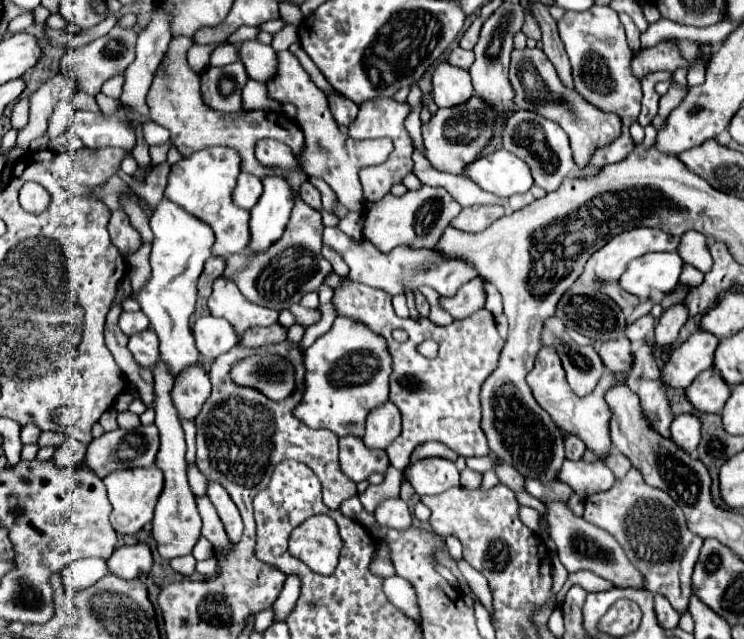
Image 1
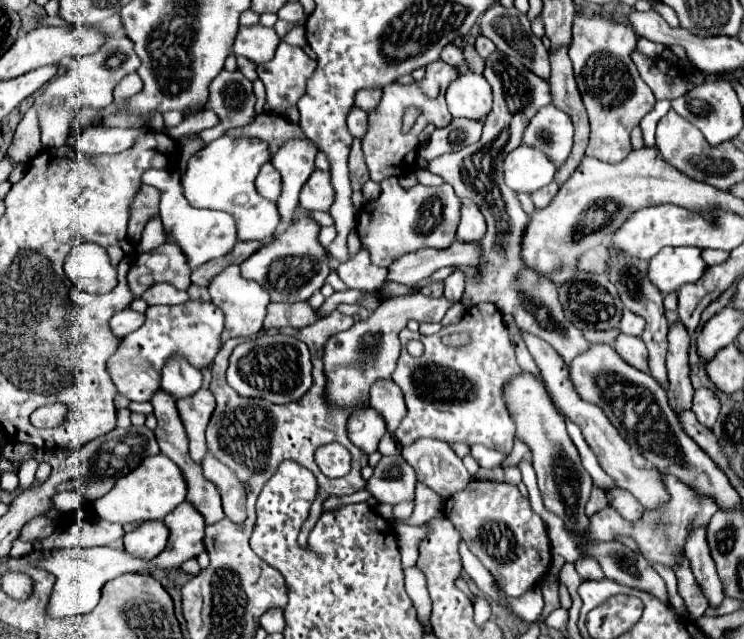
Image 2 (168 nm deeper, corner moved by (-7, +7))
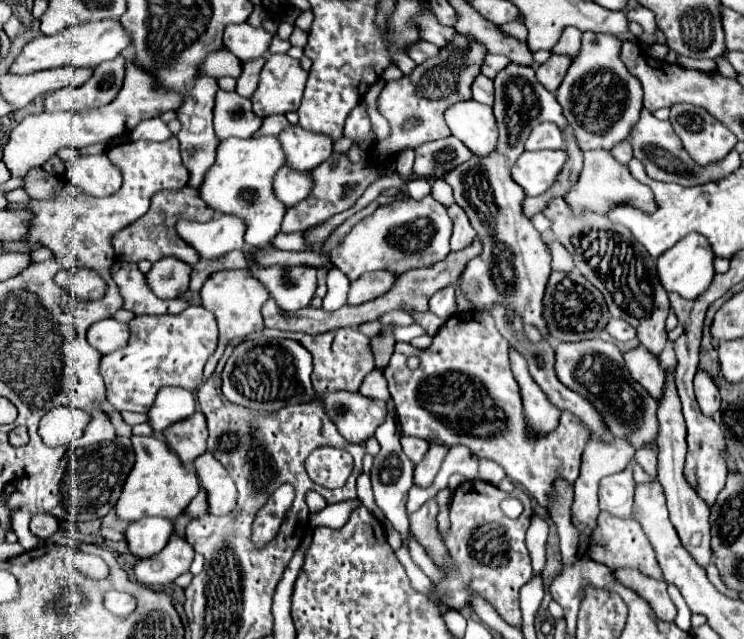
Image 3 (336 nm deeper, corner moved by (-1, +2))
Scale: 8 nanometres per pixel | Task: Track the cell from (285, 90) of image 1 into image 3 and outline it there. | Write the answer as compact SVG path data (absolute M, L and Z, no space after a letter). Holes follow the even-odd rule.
M271 55L261 71L259 87L251 95L253 111L259 117L297 111L305 89L307 71L289 55Z

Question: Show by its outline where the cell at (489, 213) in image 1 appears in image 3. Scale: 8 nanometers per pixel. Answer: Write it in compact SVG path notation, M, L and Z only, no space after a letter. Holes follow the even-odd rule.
M459 205L449 207L449 217L453 221L453 235L451 235L451 251L461 251L475 239L475 229L471 227L467 215Z

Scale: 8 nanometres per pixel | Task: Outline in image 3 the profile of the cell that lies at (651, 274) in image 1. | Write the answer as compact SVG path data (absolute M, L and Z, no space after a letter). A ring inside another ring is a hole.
M691 233L683 241L679 241L679 245L667 249L667 253L663 253L657 259L659 279L663 281L663 287L669 293L675 291L685 299L697 299L701 293L705 293L709 289L709 285L715 277L713 259L715 259L715 253L713 253L711 245L707 245L707 239L699 233Z

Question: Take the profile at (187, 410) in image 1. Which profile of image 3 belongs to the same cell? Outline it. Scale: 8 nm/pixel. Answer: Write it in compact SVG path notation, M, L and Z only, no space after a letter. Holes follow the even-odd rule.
M195 413L183 421L183 425L171 425L167 433L163 433L171 451L175 451L185 465L191 465L195 457L199 457L207 449L207 425L203 413Z

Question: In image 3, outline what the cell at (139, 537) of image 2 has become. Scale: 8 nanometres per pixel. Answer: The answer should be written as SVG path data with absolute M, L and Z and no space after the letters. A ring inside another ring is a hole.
M143 517L135 523L131 523L125 531L125 539L129 545L129 551L139 557L147 559L155 553L159 553L169 537L173 533L173 521L165 517Z

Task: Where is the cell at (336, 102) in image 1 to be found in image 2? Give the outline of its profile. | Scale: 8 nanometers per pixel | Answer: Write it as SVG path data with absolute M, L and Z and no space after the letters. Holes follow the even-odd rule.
M353 106L349 110L349 116L347 116L347 126L349 126L349 132L355 136L355 138L361 138L365 134L365 116L367 112Z

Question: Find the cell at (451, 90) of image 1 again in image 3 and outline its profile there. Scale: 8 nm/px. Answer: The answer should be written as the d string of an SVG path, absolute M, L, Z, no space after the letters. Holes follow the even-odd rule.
M477 101L453 103L445 113L445 121L451 133L477 157L487 157L497 149L499 131L489 105L479 105Z

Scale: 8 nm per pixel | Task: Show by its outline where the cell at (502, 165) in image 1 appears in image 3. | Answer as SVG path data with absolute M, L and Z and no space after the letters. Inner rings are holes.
M565 149L525 151L515 163L511 175L515 177L515 183L523 187L525 195L541 195L555 183L565 161L567 161Z

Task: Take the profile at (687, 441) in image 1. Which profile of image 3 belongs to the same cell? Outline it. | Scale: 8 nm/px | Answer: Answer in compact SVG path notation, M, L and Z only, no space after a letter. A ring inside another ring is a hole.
M699 369L695 375L695 397L703 413L713 415L719 409L719 401L721 401L719 389L707 371Z

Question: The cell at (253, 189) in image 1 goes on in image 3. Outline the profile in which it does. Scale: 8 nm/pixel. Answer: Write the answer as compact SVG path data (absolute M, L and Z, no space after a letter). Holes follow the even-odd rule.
M283 167L275 175L275 195L287 205L295 205L303 201L313 189L313 177L311 171L297 171L297 169L287 169Z

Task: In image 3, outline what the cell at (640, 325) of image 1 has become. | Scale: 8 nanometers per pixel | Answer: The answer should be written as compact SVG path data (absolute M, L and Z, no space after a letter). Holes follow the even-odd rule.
M611 319L605 329L617 341L631 341L635 337L635 329L629 323L621 321L621 319Z

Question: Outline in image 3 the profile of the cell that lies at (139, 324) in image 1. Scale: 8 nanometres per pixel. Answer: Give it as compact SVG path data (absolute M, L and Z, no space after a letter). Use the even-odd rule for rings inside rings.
M103 319L95 325L91 325L91 329L87 333L87 341L101 355L123 349L123 345L127 345L127 325L119 323L115 319Z

